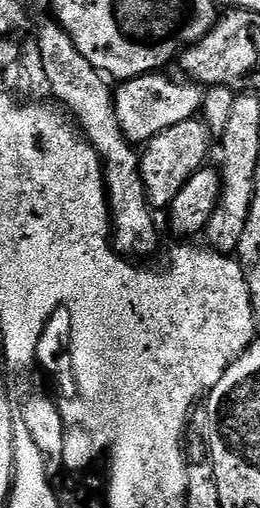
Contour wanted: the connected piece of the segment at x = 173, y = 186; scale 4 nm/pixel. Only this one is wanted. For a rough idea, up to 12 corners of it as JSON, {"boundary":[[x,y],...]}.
{"boundary":[[205,123],[176,124],[146,142],[146,201],[168,208],[204,166]]}

